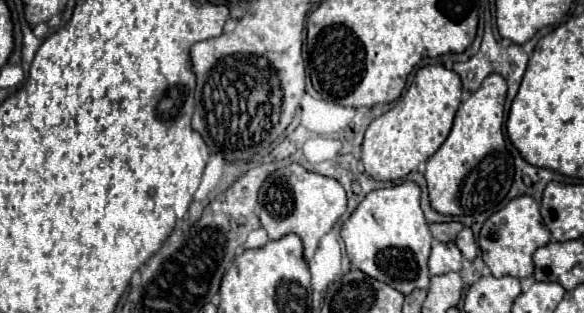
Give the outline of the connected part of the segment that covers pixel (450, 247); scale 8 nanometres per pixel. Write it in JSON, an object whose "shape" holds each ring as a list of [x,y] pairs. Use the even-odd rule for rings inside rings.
{"shape":[[[433,242],[433,250],[431,250],[431,256],[429,256],[429,272],[433,276],[441,276],[441,274],[447,274],[447,272],[459,272],[463,268],[463,256],[459,252],[459,248],[449,242]]]}

